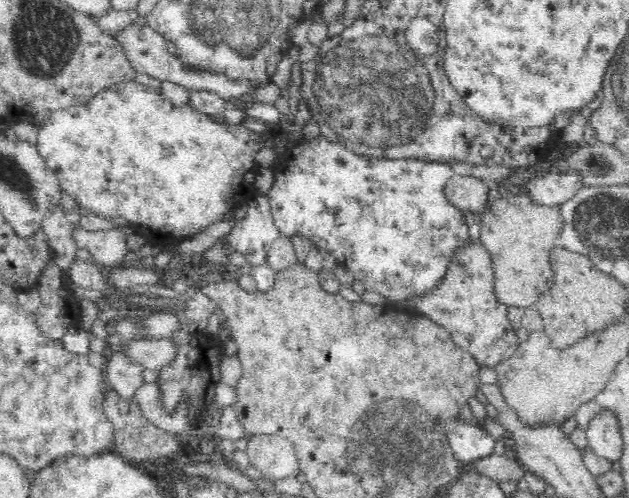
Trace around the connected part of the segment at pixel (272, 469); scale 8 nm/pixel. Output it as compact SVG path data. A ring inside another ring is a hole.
M281 435L247 436L249 462L263 474L279 480L297 472L298 458L289 440Z

